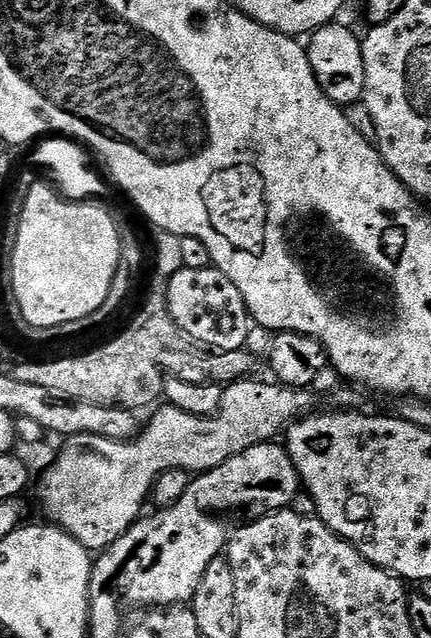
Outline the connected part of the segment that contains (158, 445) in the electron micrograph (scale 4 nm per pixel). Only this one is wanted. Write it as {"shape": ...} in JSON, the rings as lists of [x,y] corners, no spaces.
{"shape":[[[257,378],[237,380],[227,385],[220,398],[220,409],[210,416],[195,416],[186,410],[171,406],[157,407],[152,421],[143,425],[142,431],[131,440],[112,440],[108,436],[95,436],[93,432],[81,432],[79,436],[69,436],[63,441],[56,461],[44,472],[40,480],[40,492],[44,497],[40,504],[49,521],[55,527],[64,529],[89,550],[103,550],[141,519],[140,503],[149,499],[156,480],[170,468],[181,468],[189,474],[209,472],[214,466],[226,462],[234,454],[255,444],[272,442],[297,418],[303,417],[314,400],[313,393],[298,388],[286,388],[279,382],[263,384]]]}

